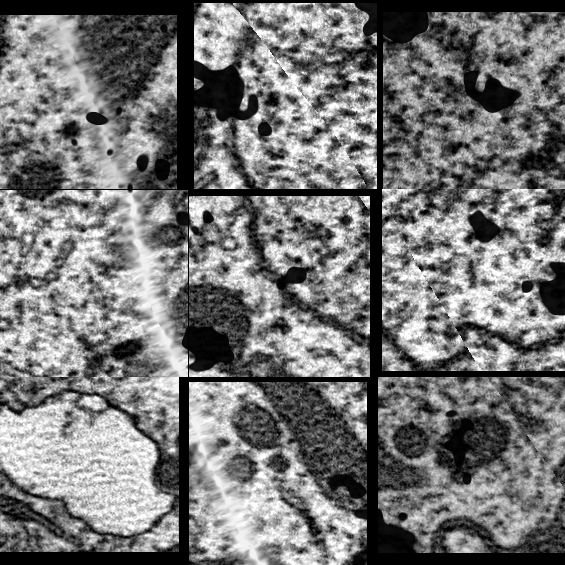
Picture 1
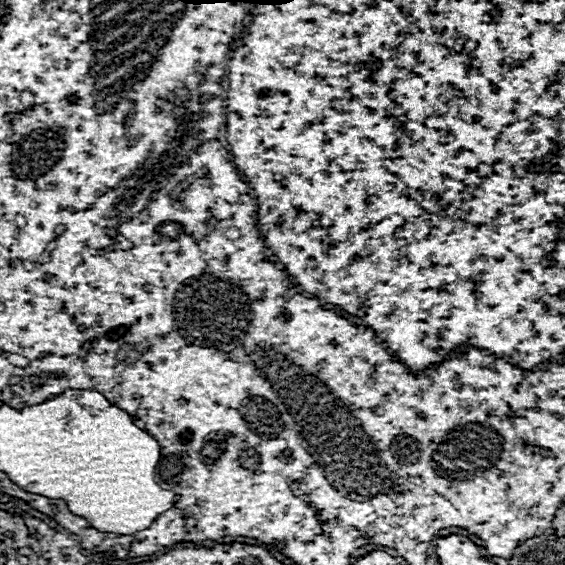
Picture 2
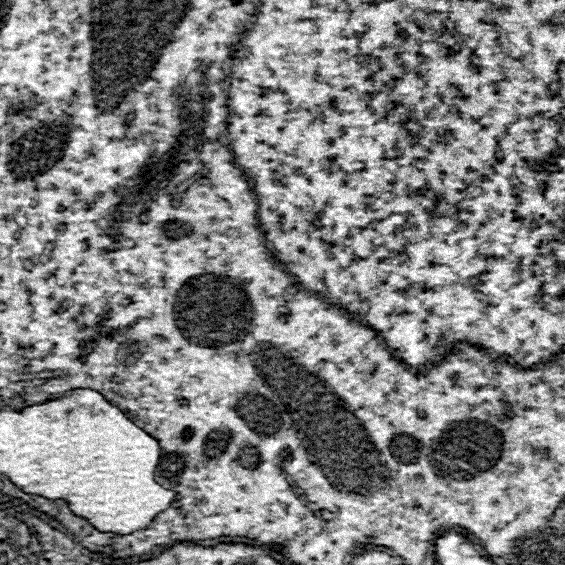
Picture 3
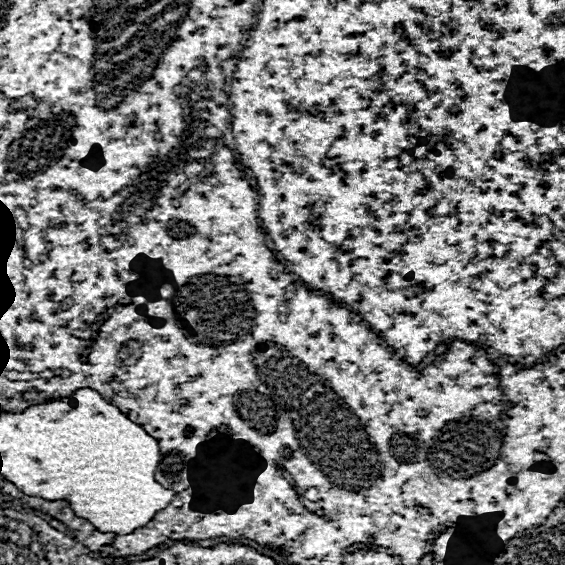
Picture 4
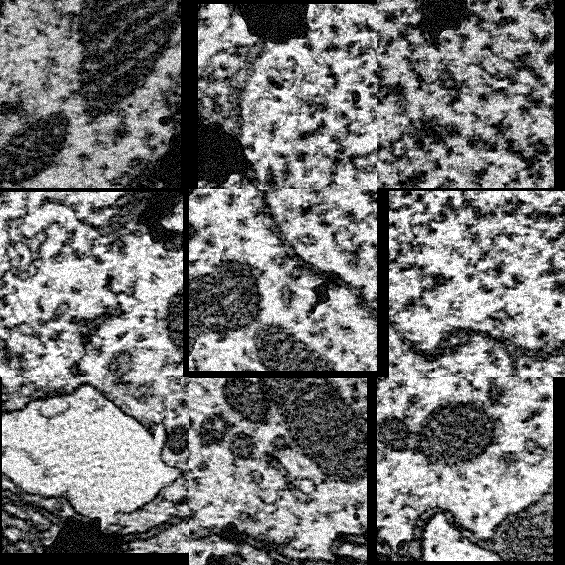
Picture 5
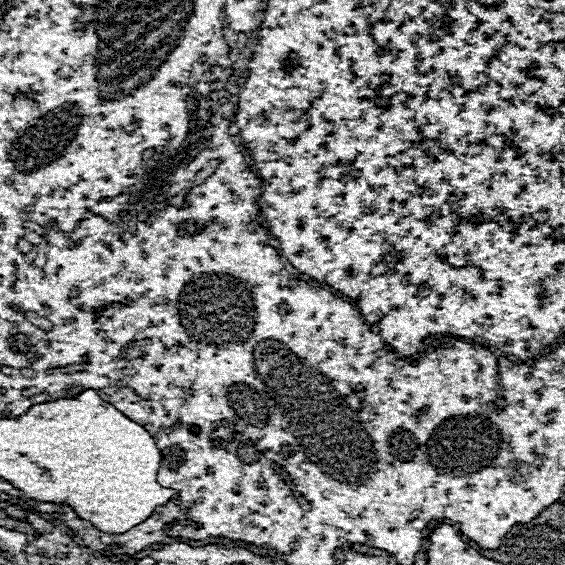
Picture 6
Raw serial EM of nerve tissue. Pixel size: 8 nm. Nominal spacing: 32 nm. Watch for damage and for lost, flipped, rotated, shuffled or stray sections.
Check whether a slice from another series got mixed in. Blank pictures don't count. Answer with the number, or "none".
none

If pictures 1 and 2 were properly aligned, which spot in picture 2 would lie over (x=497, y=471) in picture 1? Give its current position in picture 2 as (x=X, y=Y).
(x=493, y=480)

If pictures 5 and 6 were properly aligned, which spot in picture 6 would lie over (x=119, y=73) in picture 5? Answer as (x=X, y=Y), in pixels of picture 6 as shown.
(x=131, y=65)

